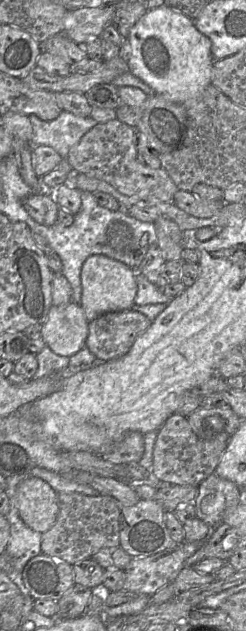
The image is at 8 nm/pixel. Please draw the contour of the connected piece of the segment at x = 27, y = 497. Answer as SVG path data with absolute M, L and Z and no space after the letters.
M38 477L28 478L19 484L17 507L23 522L42 534L54 525L59 513L57 493Z

